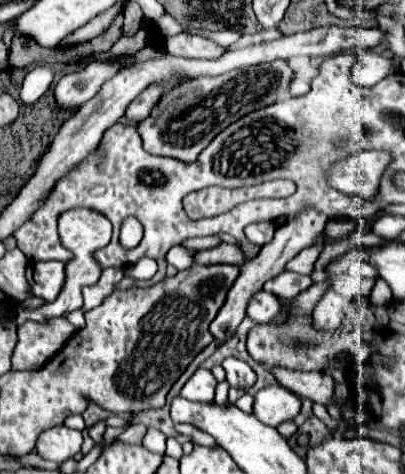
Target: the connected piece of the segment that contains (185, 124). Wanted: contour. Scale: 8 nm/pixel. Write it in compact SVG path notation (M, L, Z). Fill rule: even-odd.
M275 60L259 66L231 70L227 74L213 76L213 78L205 76L205 78L195 78L191 82L189 80L181 82L181 84L177 80L171 80L171 84L151 84L147 90L139 94L139 98L131 102L131 106L127 106L125 118L129 120L129 124L137 124L143 148L149 154L171 156L181 162L195 162L199 152L221 130L237 122L237 118L243 118L253 110L259 110L263 106L283 100L289 92L291 78L293 78L293 72L287 66L287 62Z

